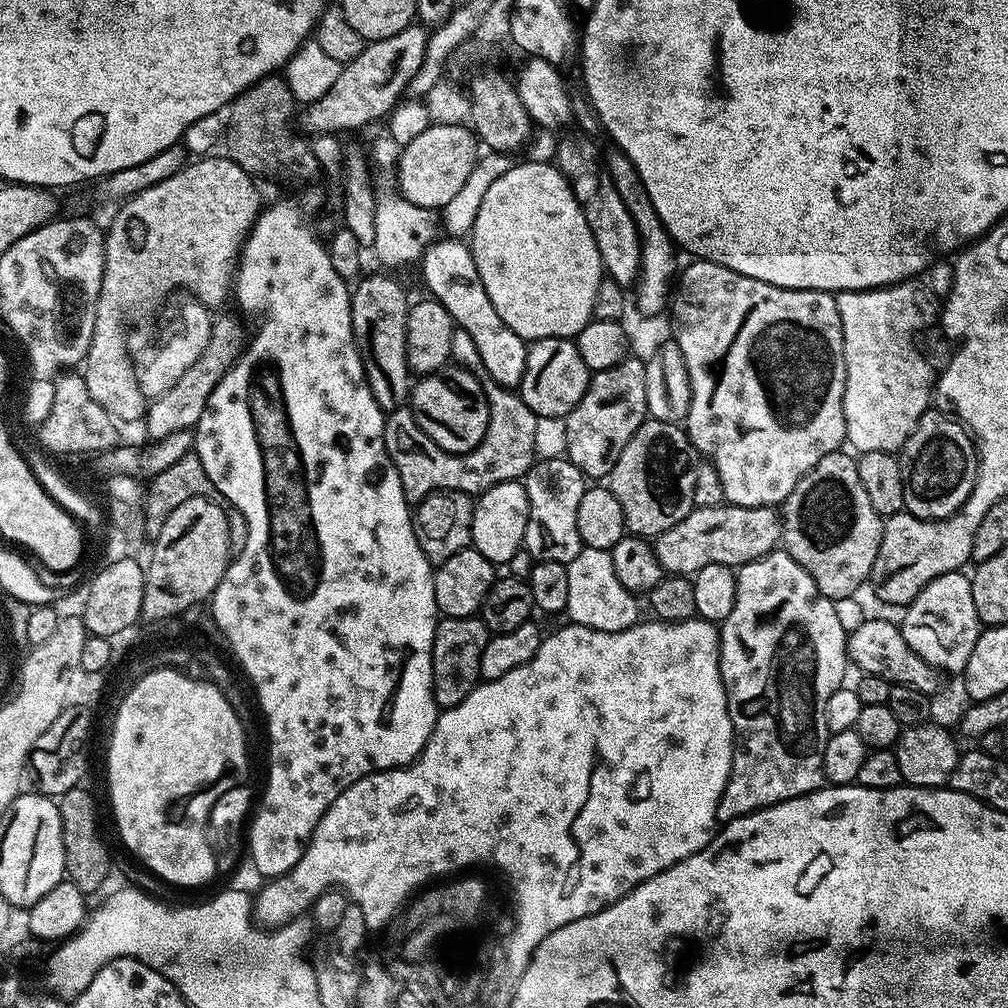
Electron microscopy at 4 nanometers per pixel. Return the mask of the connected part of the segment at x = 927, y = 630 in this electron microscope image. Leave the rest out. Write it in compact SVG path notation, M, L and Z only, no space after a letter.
M963 571L951 572L945 576L934 578L918 595L907 605L904 616L904 624L899 625L901 634L906 638L910 650L918 654L931 666L941 673L956 672L963 673L966 662L970 658L970 650L974 650L974 642L980 637L982 625L978 614L974 610L974 594L972 593L972 582Z

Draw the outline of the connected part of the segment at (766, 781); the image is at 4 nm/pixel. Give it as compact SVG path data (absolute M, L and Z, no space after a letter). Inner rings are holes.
M773 550L757 560L751 560L748 564L739 565L736 572L736 601L734 610L719 625L720 638L720 677L724 683L724 693L728 699L728 713L732 719L732 731L738 741L738 747L732 754L732 773L728 775L728 781L724 787L724 793L716 807L716 819L721 825L729 824L740 816L751 812L757 812L759 808L769 808L771 804L781 804L795 796L805 796L807 792L814 792L825 783L824 767L822 766L822 754L830 733L827 730L825 719L825 707L827 699L845 683L844 671L850 668L848 659L848 638L842 622L838 622L838 610L835 603L824 597L814 586L814 578L790 558L790 554L783 550Z

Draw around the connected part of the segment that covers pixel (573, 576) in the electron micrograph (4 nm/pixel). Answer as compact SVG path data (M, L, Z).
M581 547L578 558L568 563L566 578L566 616L571 623L603 632L626 630L641 619L637 597L618 582L609 550Z

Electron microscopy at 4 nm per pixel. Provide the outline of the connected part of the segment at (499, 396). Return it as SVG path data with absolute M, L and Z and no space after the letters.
M453 327L450 338L452 351L451 363L466 369L482 386L488 399L488 429L482 442L472 452L462 456L449 455L437 447L418 426L411 409L398 406L391 409L384 421L384 445L388 457L398 470L399 480L404 487L404 497L409 502L419 502L433 492L466 492L479 494L487 488L498 486L502 482L520 480L528 475L536 456L536 424L538 417L532 413L530 406L521 400L511 388L504 388L482 366L478 346L466 330Z

